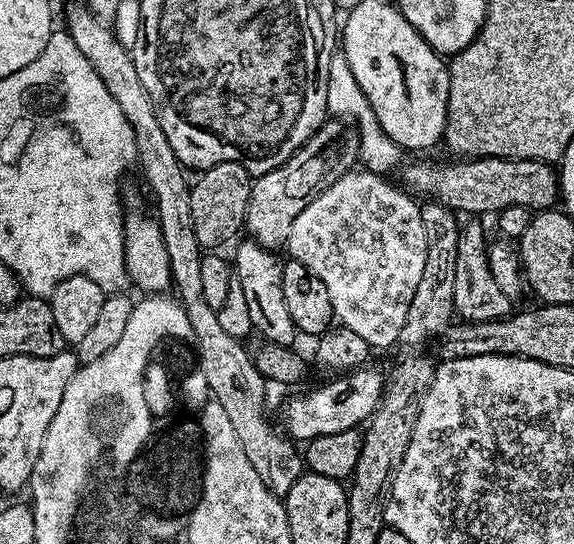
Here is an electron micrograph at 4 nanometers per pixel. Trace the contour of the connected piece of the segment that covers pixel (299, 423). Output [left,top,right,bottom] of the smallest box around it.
[284,366,385,442]

